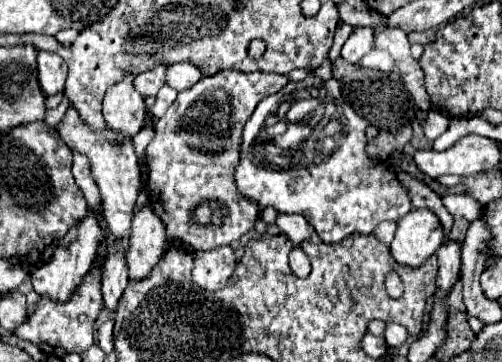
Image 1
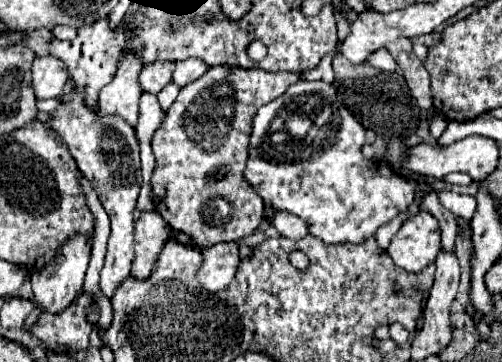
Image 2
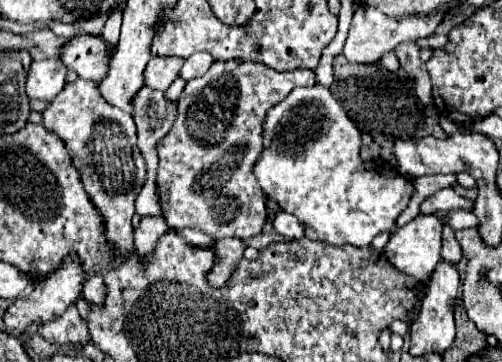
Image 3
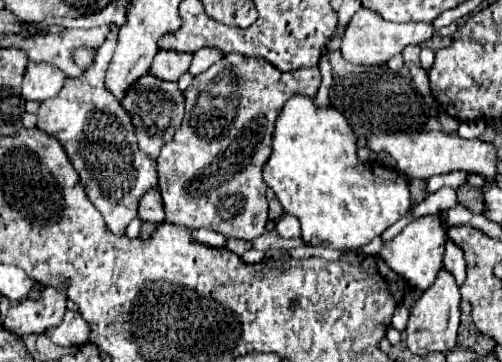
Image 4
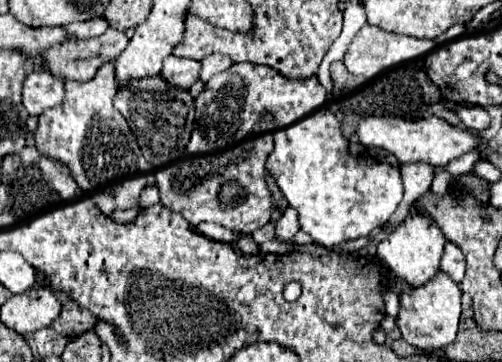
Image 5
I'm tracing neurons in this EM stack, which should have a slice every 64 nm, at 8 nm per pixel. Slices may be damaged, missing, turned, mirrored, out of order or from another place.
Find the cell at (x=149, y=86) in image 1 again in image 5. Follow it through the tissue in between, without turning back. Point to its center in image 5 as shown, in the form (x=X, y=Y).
(x=183, y=73)

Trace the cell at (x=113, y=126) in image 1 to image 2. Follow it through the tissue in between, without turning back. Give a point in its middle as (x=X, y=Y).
(x=121, y=98)

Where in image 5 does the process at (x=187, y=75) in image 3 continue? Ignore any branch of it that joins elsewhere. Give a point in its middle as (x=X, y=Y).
(x=217, y=64)

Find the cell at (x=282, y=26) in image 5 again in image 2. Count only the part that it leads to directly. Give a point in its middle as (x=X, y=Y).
(x=185, y=22)

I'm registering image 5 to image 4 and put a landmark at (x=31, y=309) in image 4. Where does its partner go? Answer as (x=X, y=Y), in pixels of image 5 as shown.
(x=27, y=299)

